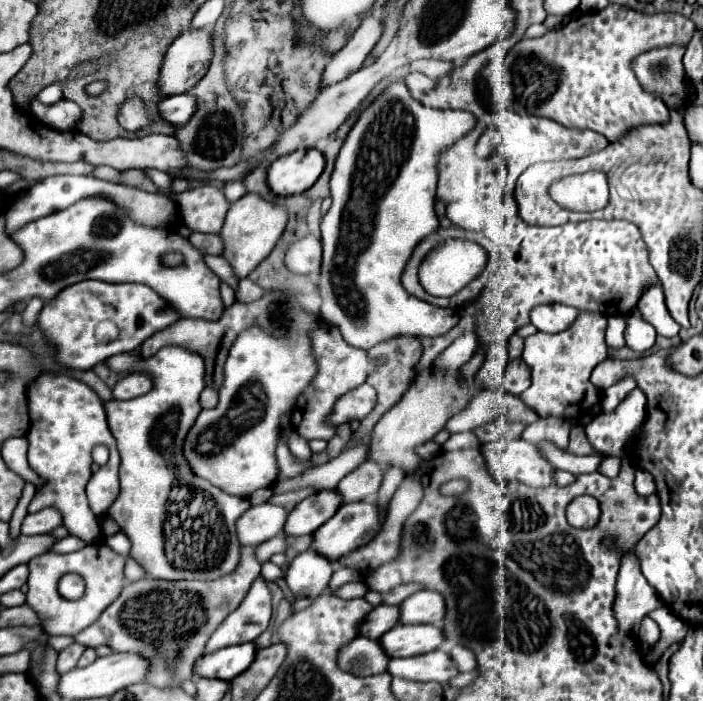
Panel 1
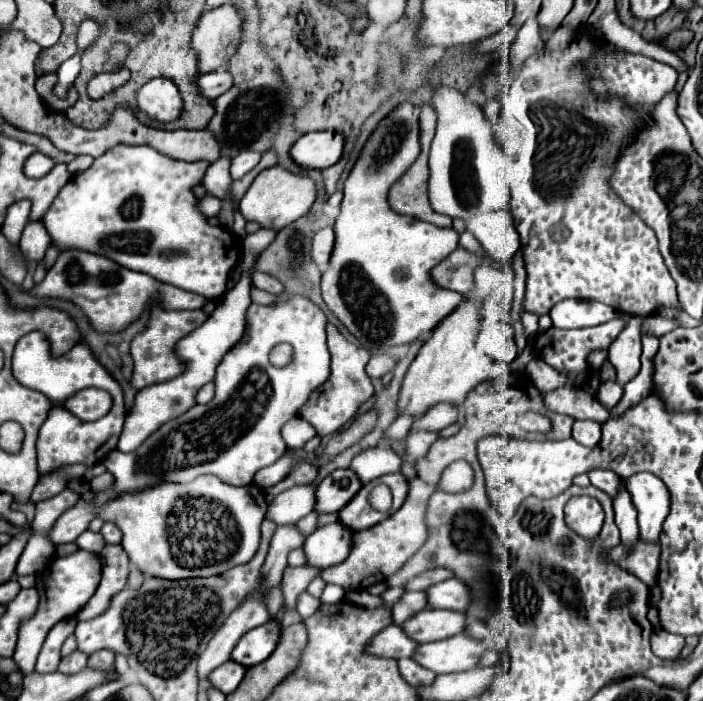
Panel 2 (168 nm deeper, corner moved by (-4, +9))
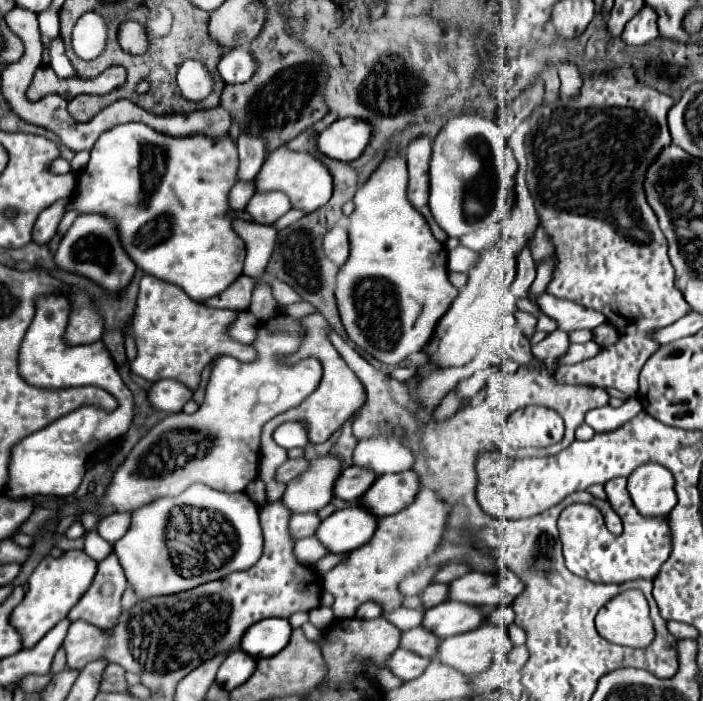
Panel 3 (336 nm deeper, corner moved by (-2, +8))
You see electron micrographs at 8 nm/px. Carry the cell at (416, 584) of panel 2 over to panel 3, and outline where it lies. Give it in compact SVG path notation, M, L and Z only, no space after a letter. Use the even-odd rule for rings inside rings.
M447 564L447 566L443 566L443 568L437 572L437 576L435 576L433 582L445 582L445 584L449 584L449 582L461 578L461 574L467 574L469 570L471 570L471 568L469 568L467 564Z

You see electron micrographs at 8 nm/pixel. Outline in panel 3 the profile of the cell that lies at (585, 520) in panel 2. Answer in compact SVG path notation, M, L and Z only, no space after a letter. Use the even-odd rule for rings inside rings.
M571 504L559 516L559 536L563 542L563 558L567 568L591 582L627 582L637 580L635 576L653 576L659 572L661 564L669 558L671 536L669 536L669 516L641 516L637 508L631 508L629 520L625 520L625 530L621 536L611 534L605 528L601 512L593 504Z

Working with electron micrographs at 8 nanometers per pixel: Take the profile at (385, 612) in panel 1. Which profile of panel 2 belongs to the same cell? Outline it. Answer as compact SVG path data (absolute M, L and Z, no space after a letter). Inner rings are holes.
M407 591L393 607L393 623L403 623L407 621L411 615L419 613L421 609L425 609L425 593L423 591Z

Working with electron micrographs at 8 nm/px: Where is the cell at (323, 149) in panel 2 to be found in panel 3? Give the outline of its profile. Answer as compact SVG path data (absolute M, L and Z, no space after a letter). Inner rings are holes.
M341 118L333 122L325 132L319 134L317 146L329 158L351 162L357 160L367 144L371 142L373 132L369 132L369 124L357 118Z

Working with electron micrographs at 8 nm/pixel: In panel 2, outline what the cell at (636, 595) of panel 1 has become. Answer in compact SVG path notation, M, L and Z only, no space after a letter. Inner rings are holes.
M635 473L625 479L627 491L639 511L639 539L643 543L657 543L661 523L669 513L669 491L665 483L653 473Z

